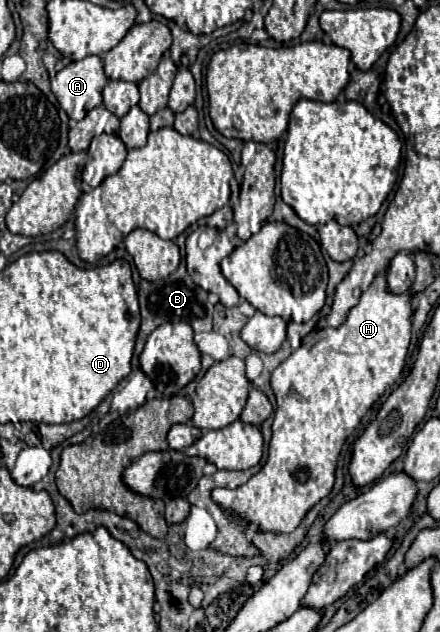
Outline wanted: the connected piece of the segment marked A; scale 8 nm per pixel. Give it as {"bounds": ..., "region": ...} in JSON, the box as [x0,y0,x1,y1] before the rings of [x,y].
{"bounds":[51,55,107,121],"region":[[[89,55],[63,67],[51,81],[51,91],[63,111],[71,119],[79,121],[87,111],[101,105],[101,91],[107,81],[101,59],[97,55]]]}

